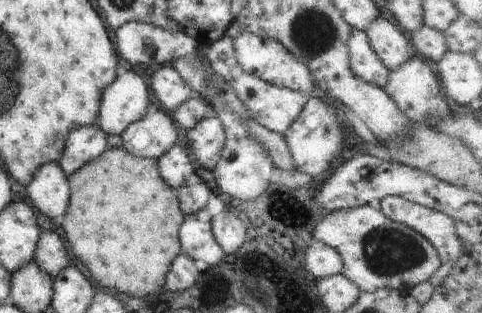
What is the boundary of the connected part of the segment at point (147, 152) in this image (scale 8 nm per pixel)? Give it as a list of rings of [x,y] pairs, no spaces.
[[[149,104],[148,112],[122,133],[122,147],[131,155],[158,160],[177,143],[179,133],[171,117]]]

